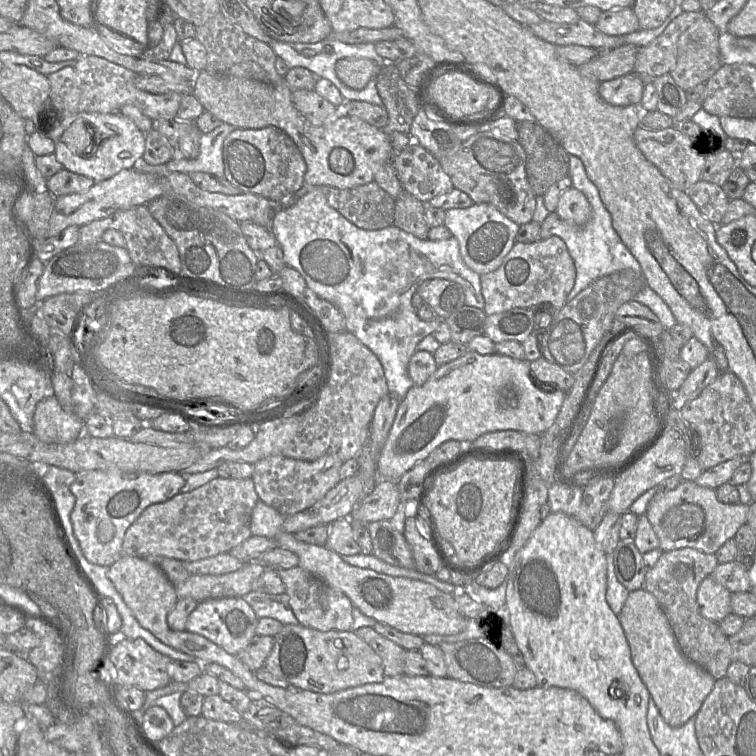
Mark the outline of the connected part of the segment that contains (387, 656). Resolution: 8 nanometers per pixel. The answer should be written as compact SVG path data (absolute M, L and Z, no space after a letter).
M361 627L355 633L381 658L385 677L404 675L405 649L378 634L373 627Z

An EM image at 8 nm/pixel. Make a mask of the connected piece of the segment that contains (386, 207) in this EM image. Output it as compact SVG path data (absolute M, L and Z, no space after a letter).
M374 181L349 189L325 185L310 188L319 188L327 198L329 205L359 228L380 230L394 224L395 199Z

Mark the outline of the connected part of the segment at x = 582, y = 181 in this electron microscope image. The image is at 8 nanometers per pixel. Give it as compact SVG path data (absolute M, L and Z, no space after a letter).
M570 155L568 176L572 180L572 187L581 191L589 201L591 205L591 217L584 226L575 226L560 220L558 225L554 227L553 236L558 236L564 241L576 268L575 283L567 296L567 302L571 301L588 285L600 277L624 269L631 269L637 273L642 273L639 262L614 230L611 215L601 201L598 188L588 178L584 164L578 157Z

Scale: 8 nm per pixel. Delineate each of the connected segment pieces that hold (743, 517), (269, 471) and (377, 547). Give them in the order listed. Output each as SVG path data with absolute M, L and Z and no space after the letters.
M682 481L673 490L657 492L649 502L645 515L658 537L661 551L693 548L706 554L715 554L747 523L748 512L749 504L721 503L715 490L701 487L695 482Z
M327 453L313 461L298 460L284 456L270 456L254 464L252 481L258 497L284 516L296 514L314 505L340 481L341 458Z
M388 520L371 522L367 528L373 544L373 555L389 564L415 569L412 550L407 540Z

